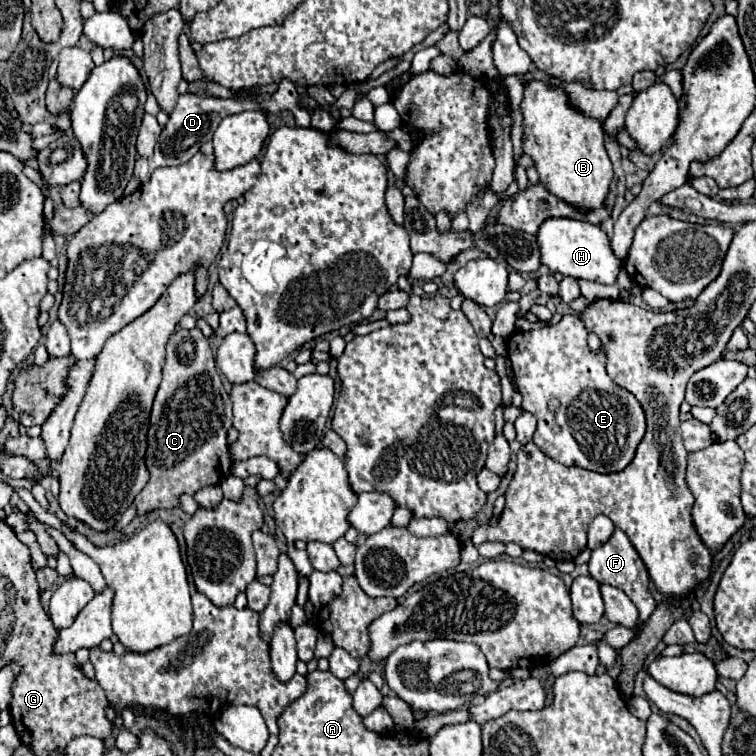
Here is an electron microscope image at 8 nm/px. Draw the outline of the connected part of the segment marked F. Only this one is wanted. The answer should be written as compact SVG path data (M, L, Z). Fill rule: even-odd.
M617 528L617 530L611 534L611 538L609 538L603 546L599 546L599 548L595 548L595 550L591 552L589 574L591 574L599 584L609 584L609 586L615 586L615 588L623 590L623 592L635 602L635 606L637 606L637 610L639 610L639 618L641 618L643 622L645 622L645 620L651 616L651 612L655 610L657 604L655 604L653 596L649 594L649 574L647 574L647 568L645 568L641 556L637 554L637 550L633 548L633 544L629 542L629 538L627 538L627 534L625 534L623 530Z

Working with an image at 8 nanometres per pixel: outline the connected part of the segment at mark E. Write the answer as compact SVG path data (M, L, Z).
M577 314L563 316L555 326L535 328L531 332L517 332L507 338L509 360L513 368L513 380L523 396L523 410L529 410L537 418L537 430L533 442L553 460L579 466L599 474L613 474L625 470L637 452L639 442L645 436L645 412L637 398L619 388L605 372L605 354L593 354L587 348L587 330Z

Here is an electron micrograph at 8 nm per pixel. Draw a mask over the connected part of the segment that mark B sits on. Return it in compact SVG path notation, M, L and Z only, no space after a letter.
M541 80L523 82L521 114L523 152L533 158L541 184L561 200L579 206L581 210L601 206L607 198L613 178L601 122L585 116L579 108L573 108L567 92L561 86Z

